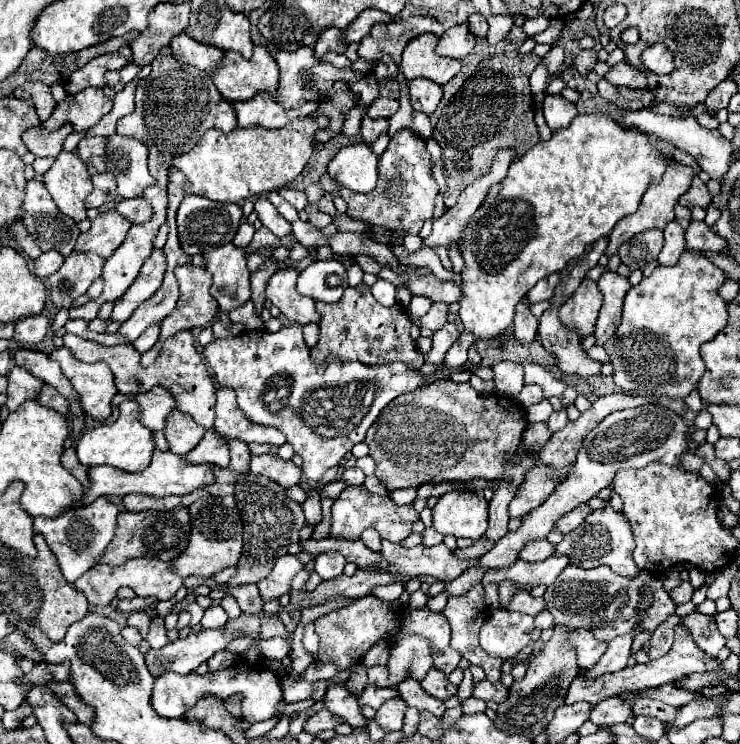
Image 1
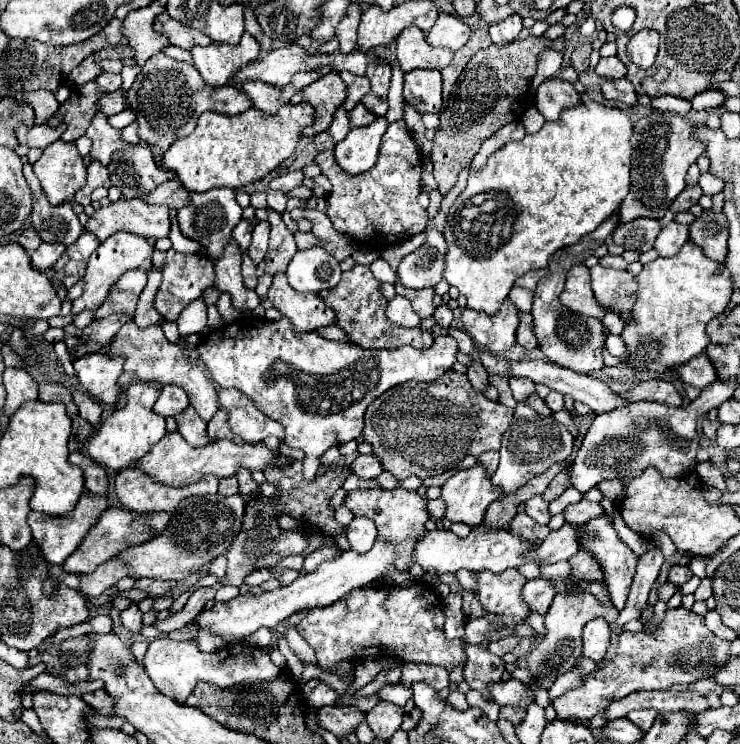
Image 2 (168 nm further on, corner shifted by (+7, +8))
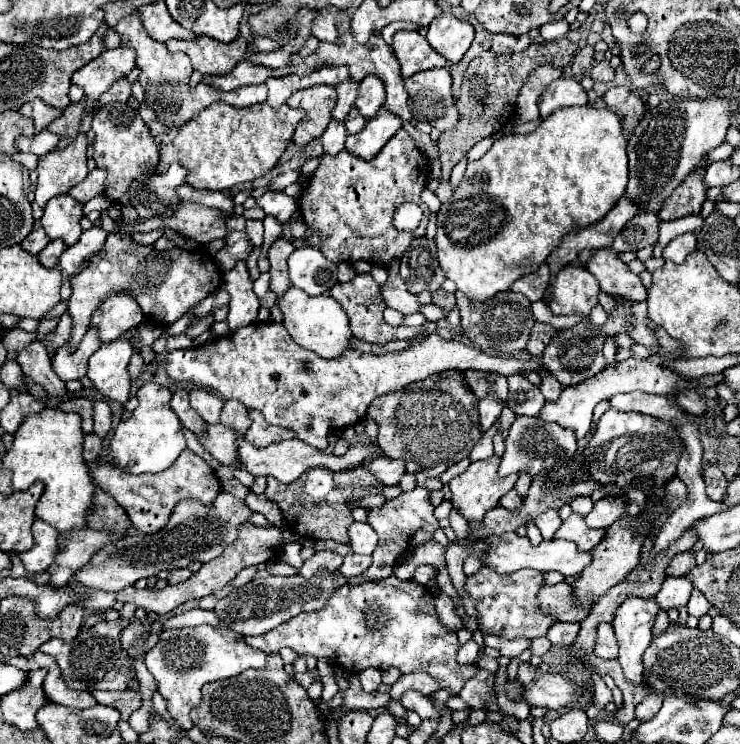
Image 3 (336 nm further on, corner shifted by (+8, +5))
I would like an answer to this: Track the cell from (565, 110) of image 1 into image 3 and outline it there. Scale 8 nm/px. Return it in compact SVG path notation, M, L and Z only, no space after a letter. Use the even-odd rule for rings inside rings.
M560 77L558 81L550 83L550 87L546 87L546 95L542 95L540 103L540 117L544 119L562 107L586 105L586 103L588 103L588 93L578 81Z

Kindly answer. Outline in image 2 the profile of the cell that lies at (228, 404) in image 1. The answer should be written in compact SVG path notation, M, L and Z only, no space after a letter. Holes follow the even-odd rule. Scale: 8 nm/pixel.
M235 388L217 390L219 410L227 412L227 422L233 434L241 436L245 442L259 442L267 436L277 436L283 440L283 426L255 408L255 404Z

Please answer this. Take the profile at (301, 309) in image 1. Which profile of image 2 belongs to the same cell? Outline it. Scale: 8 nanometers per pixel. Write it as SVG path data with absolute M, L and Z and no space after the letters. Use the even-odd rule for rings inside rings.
M275 274L267 294L269 302L291 320L297 332L311 332L335 322L335 312L317 294L303 294L289 286L285 274Z

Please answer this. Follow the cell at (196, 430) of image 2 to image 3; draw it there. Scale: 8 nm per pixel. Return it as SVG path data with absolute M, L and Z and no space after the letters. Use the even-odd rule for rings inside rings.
M218 423L218 425L208 425L206 439L200 439L200 443L222 465L236 465L238 463L236 439L238 439L238 435L232 427Z

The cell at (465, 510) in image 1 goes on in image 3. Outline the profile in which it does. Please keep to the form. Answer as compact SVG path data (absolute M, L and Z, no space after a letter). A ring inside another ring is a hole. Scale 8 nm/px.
M492 455L484 461L474 461L470 467L454 477L448 485L452 491L452 505L466 521L482 519L486 511L494 509L504 493L508 493L518 475L498 475L500 455Z

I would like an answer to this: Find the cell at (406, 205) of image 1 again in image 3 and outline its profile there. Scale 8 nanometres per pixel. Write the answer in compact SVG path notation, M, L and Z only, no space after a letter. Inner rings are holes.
M402 129L394 135L394 139L390 139L390 143L386 143L386 147L370 161L364 161L352 153L348 153L346 149L342 149L338 155L322 155L320 165L316 169L316 173L308 179L308 185L304 185L304 189L298 195L298 211L300 217L306 225L306 235L304 241L316 249L320 249L326 259L330 259L334 265L338 263L356 263L356 261L368 261L372 265L380 265L384 269L390 267L392 261L398 261L404 251L408 249L410 241L414 237L422 237L426 235L426 221L430 211L422 205L424 209L424 219L422 219L418 229L414 231L398 231L392 225L392 215L394 209L404 203L404 201L420 201L420 193L428 183L428 161L426 157L418 151L418 147L414 145L414 141L410 139L410 135Z

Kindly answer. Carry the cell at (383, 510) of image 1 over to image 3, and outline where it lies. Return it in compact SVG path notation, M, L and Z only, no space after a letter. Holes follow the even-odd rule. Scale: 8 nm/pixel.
M416 487L414 491L402 493L398 499L386 501L384 507L370 509L368 523L372 525L372 529L378 533L380 539L372 553L372 565L362 575L358 575L360 583L390 577L394 573L394 567L402 559L402 555L414 547L424 545L426 541L430 541L434 531L438 529L438 521L434 517L434 507L432 507L432 503L428 499L428 491L424 487Z

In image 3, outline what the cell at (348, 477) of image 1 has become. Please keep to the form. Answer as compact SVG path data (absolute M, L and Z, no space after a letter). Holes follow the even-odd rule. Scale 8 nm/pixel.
M382 455L374 459L374 463L366 463L366 469L370 469L370 473L374 473L384 485L398 485L402 475L406 473L406 463Z

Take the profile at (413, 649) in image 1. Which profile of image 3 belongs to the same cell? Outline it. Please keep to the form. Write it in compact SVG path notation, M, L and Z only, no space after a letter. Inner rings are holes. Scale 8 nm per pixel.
M350 677L350 687L342 691L344 709L346 711L372 711L372 709L384 709L390 701L388 693L374 693L368 695L364 689L358 689L358 677Z

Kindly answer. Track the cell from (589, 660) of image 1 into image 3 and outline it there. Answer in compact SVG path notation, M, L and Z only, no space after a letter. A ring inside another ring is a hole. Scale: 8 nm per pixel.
M602 623L598 627L598 641L594 647L594 655L602 659L616 659L618 657L618 641L614 635L614 627L610 623Z

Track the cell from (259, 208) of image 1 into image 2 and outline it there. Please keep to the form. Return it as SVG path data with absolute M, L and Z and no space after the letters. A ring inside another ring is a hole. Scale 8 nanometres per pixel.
M267 208L267 220L271 224L271 238L269 238L269 260L267 260L267 274L277 274L277 272L285 272L289 260L293 258L293 254L297 252L293 234L289 232L289 228L285 226L283 218L279 212Z

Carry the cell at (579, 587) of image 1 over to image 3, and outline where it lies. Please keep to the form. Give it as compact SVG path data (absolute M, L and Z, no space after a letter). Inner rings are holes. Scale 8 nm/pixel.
M668 577L664 583L662 583L662 589L660 593L656 595L656 601L658 605L668 611L668 609L680 609L682 605L688 603L688 597L690 597L690 591L692 591L692 583L690 579L686 577Z

